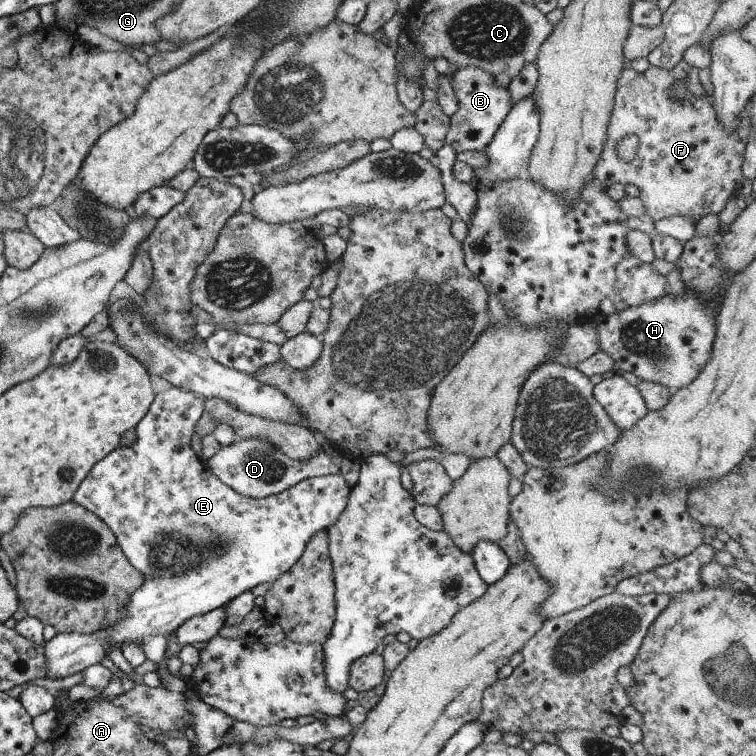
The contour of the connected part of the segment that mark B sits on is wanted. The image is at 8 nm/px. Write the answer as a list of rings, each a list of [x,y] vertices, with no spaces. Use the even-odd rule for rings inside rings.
[[[471,66],[453,71],[450,84],[457,100],[457,110],[449,118],[445,143],[450,145],[454,153],[484,149],[512,107],[508,88],[497,86],[487,72]]]

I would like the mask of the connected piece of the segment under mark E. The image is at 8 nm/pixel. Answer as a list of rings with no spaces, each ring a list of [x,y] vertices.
[[[170,387],[167,390],[157,393],[154,396],[153,402],[149,405],[147,414],[134,426],[135,440],[133,440],[129,446],[118,446],[114,448],[105,458],[99,459],[97,464],[87,472],[85,478],[83,478],[81,484],[79,484],[77,490],[73,493],[73,502],[76,502],[81,508],[85,508],[85,510],[95,514],[97,518],[100,518],[109,527],[109,530],[114,534],[117,544],[129,564],[143,576],[143,584],[129,596],[129,600],[127,600],[127,604],[125,604],[125,616],[123,616],[119,622],[109,624],[109,626],[99,628],[99,630],[89,634],[56,633],[50,640],[45,641],[42,644],[43,658],[45,658],[45,676],[43,676],[43,678],[57,680],[81,672],[85,670],[85,668],[101,662],[103,658],[107,657],[109,650],[111,650],[113,646],[115,646],[115,648],[121,648],[123,644],[131,642],[131,644],[139,646],[139,648],[143,650],[145,658],[151,660],[157,667],[154,674],[158,677],[162,687],[165,688],[165,690],[169,690],[169,692],[182,694],[186,689],[184,680],[182,680],[182,677],[179,675],[175,676],[170,674],[165,663],[164,652],[167,647],[169,634],[180,624],[183,624],[185,620],[191,618],[191,616],[205,614],[205,612],[219,608],[219,606],[227,604],[238,594],[251,590],[253,586],[257,586],[257,584],[263,582],[273,582],[276,578],[279,578],[281,574],[287,572],[287,570],[297,562],[297,559],[301,556],[305,548],[305,544],[309,542],[309,538],[311,538],[315,532],[326,530],[331,524],[335,524],[337,518],[339,518],[339,514],[343,512],[351,487],[345,485],[345,478],[343,478],[341,473],[302,480],[286,488],[283,492],[267,496],[267,498],[254,499],[233,492],[231,488],[225,486],[225,484],[210,471],[205,462],[197,458],[191,448],[193,444],[191,436],[195,430],[195,422],[199,420],[199,416],[201,416],[203,410],[202,399],[193,396],[191,392],[185,391],[183,388]]]

